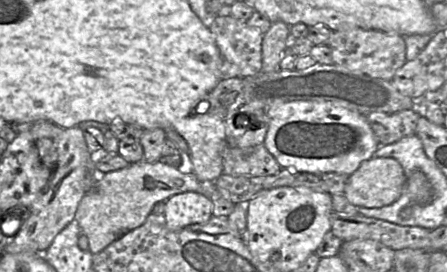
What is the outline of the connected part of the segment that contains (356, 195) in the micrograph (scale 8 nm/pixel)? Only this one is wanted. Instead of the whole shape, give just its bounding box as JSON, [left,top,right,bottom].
[343,156,406,207]

